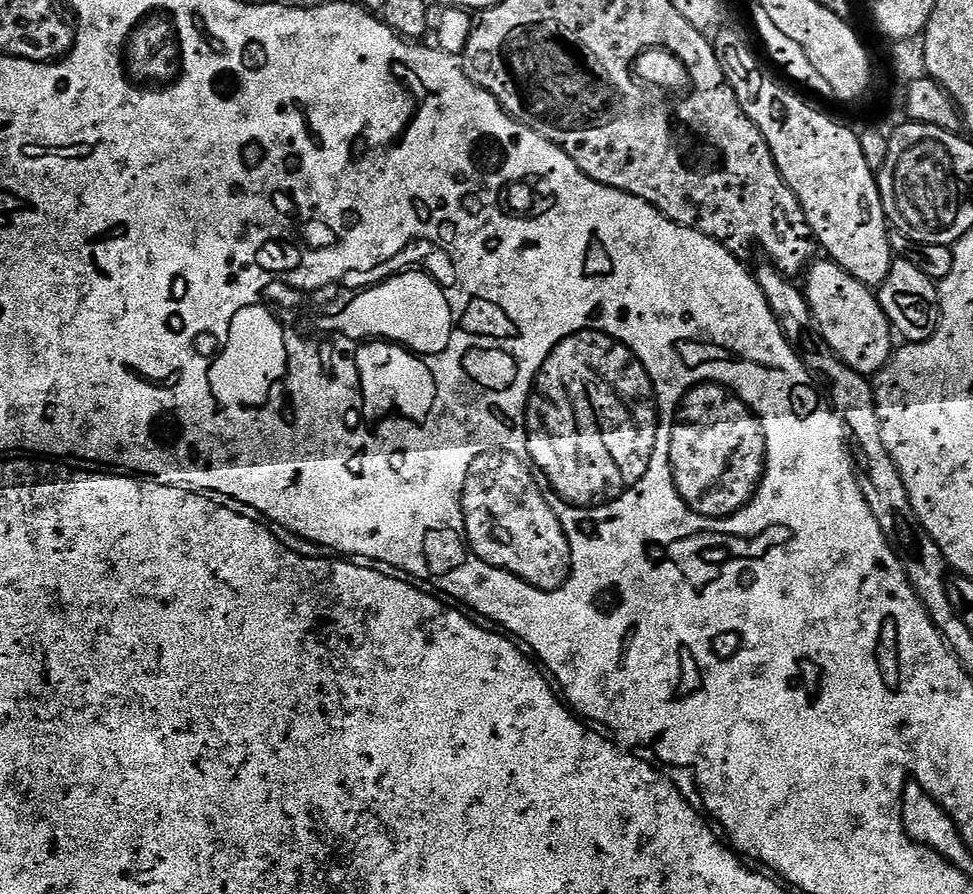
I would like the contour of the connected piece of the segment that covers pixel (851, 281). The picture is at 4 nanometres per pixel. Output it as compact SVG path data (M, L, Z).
M827 258L817 259L811 265L806 279L808 281L802 284L802 291L808 298L812 316L824 341L854 370L863 376L875 377L894 355L894 329L882 310L877 293Z

